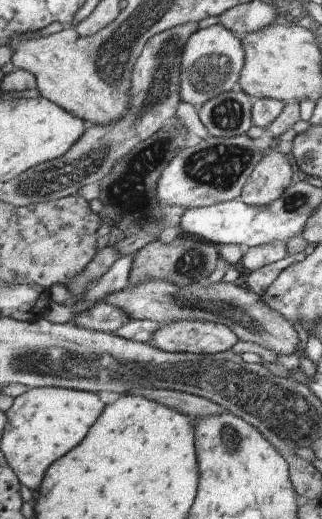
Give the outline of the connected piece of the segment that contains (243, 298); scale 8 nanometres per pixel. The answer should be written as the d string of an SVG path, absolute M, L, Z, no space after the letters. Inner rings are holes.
M155 279L135 287L129 286L125 291L117 291L105 297L102 302L121 307L136 320L151 320L161 325L182 319L222 323L232 328L239 339L262 345L278 356L295 353L299 343L299 333L295 331L289 319L285 319L279 311L271 309L262 295L252 292L249 288L238 287L233 282L216 284L199 282L187 287L179 287L173 285L171 281Z

